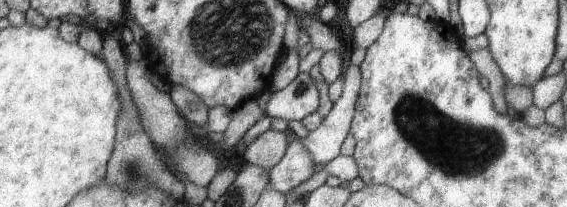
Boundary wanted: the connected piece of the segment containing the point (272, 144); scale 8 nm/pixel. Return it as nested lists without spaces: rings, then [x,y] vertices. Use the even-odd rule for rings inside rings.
[[[269,129],[245,147],[245,159],[248,163],[271,171],[285,157],[288,143],[285,131]]]

